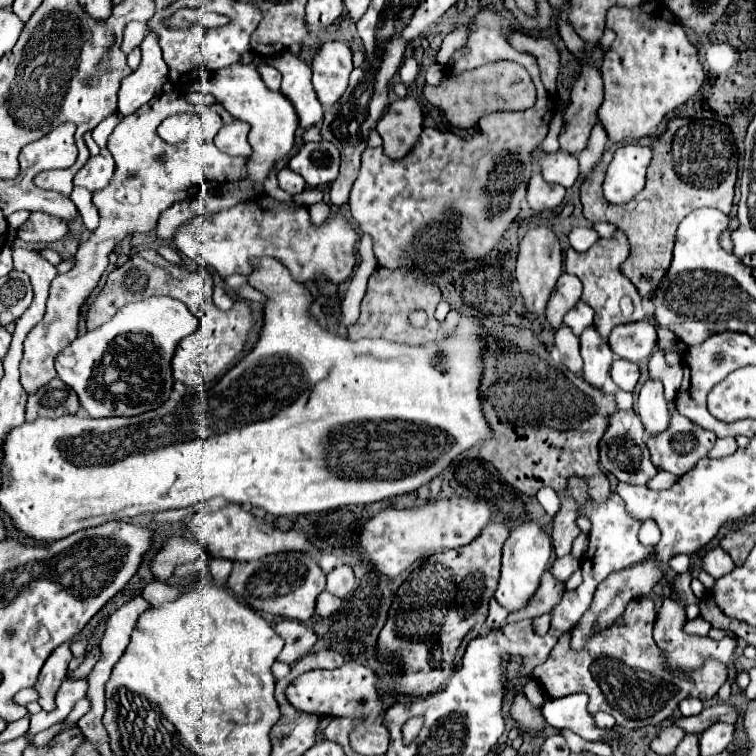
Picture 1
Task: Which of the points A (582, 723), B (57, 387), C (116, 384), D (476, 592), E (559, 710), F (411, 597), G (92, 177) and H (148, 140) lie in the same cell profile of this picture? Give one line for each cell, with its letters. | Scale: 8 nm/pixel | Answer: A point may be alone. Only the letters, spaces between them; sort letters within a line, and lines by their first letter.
A E
B
C
D F
G
H

